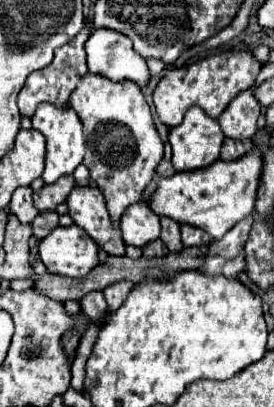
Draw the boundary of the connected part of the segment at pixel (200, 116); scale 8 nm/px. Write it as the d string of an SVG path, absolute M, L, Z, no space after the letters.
M199 106L187 110L183 122L169 132L173 148L173 168L177 172L197 170L219 160L225 136L217 120L211 120Z

